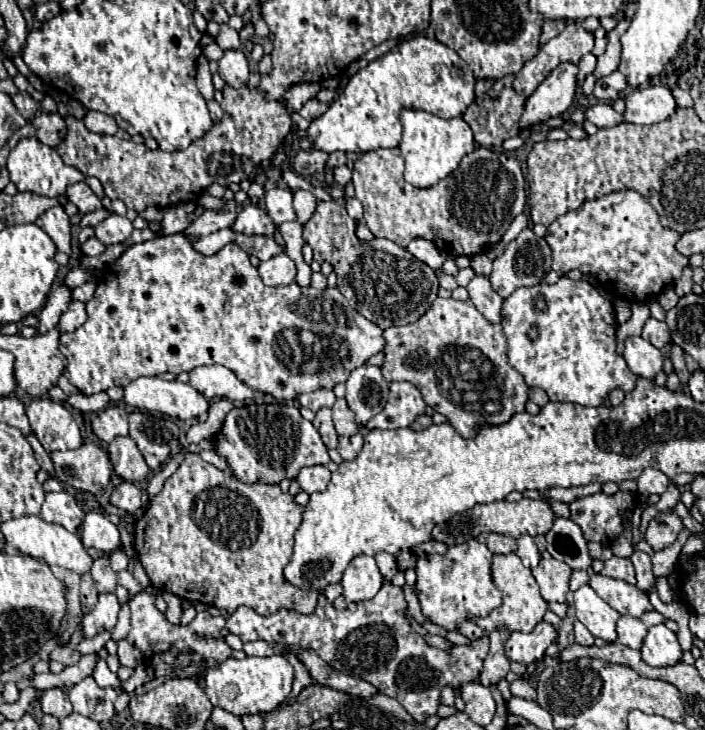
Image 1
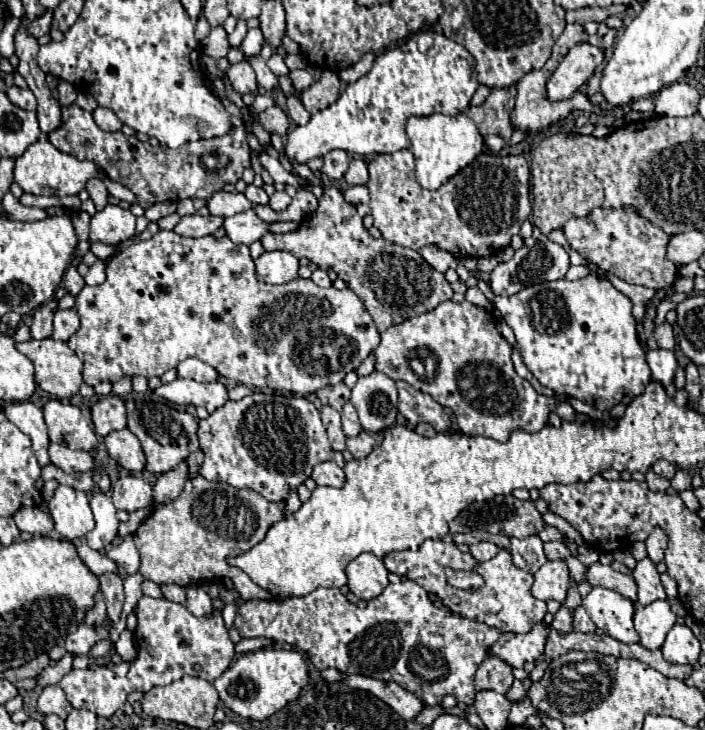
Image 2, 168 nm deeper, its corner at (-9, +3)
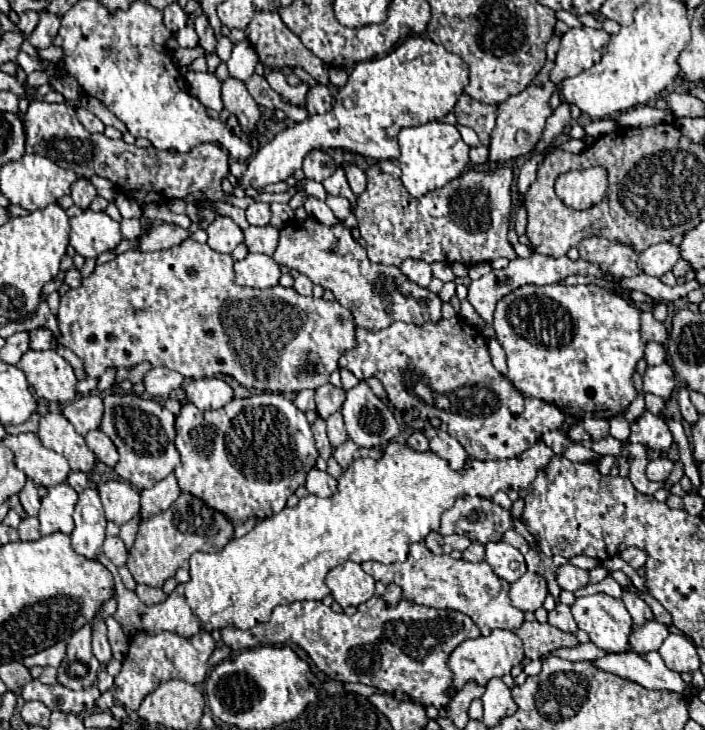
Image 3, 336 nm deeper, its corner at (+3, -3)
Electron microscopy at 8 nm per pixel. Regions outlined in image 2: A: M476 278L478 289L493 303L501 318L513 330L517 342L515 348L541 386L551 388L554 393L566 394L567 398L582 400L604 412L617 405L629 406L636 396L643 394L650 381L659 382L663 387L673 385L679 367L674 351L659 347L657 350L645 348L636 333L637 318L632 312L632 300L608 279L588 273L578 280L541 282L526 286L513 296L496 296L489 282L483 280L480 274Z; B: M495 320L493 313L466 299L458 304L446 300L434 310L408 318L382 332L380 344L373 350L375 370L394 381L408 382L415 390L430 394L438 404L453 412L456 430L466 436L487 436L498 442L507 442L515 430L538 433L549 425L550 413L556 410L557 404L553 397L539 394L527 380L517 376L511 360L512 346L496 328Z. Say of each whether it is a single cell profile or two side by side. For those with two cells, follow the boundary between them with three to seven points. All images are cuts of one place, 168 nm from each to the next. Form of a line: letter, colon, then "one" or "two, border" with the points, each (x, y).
A: two, border (646, 349), (644, 355), (651, 380)
B: one

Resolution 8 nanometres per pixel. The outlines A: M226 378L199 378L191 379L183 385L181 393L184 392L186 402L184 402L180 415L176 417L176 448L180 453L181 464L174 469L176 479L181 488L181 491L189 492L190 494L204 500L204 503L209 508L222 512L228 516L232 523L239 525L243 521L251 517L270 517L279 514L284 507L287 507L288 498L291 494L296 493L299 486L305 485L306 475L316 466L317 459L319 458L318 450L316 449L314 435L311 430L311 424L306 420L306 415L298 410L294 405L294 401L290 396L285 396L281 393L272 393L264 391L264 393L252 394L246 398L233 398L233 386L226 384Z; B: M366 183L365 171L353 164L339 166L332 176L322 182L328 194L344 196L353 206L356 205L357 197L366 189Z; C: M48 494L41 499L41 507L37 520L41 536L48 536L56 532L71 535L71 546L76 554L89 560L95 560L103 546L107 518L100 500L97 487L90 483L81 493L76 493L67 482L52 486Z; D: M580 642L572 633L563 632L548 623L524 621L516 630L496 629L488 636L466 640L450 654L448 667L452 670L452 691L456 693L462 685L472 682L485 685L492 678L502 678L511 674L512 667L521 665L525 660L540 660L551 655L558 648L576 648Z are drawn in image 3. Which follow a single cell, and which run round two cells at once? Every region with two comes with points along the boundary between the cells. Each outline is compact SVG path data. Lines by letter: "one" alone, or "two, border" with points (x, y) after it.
A: two, border (233, 399), (220, 407), (206, 411), (199, 409), (191, 402), (186, 402)
B: two, border (343, 166), (345, 180), (356, 197)
C: two, border (79, 493), (72, 512), (74, 526), (71, 534)
D: two, border (513, 631), (520, 639), (525, 659)

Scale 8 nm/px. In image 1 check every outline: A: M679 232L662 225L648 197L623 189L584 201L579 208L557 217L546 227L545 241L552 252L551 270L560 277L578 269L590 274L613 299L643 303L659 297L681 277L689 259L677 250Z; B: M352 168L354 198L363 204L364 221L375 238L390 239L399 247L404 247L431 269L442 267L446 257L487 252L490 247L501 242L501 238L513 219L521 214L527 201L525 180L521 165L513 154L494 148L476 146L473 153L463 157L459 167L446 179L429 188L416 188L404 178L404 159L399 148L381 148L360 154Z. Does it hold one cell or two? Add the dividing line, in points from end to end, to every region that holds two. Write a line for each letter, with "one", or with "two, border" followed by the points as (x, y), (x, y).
A: one
B: two, border (406, 248), (406, 245), (413, 238), (419, 237), (429, 240), (448, 255)

